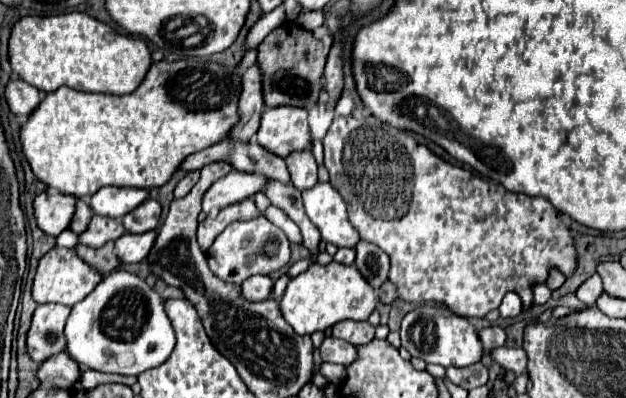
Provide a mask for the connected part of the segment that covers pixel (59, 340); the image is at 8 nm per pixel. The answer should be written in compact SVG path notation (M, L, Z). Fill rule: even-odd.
M41 304L37 306L31 328L27 334L27 352L29 356L41 364L45 358L65 350L63 328L71 308L61 304Z

